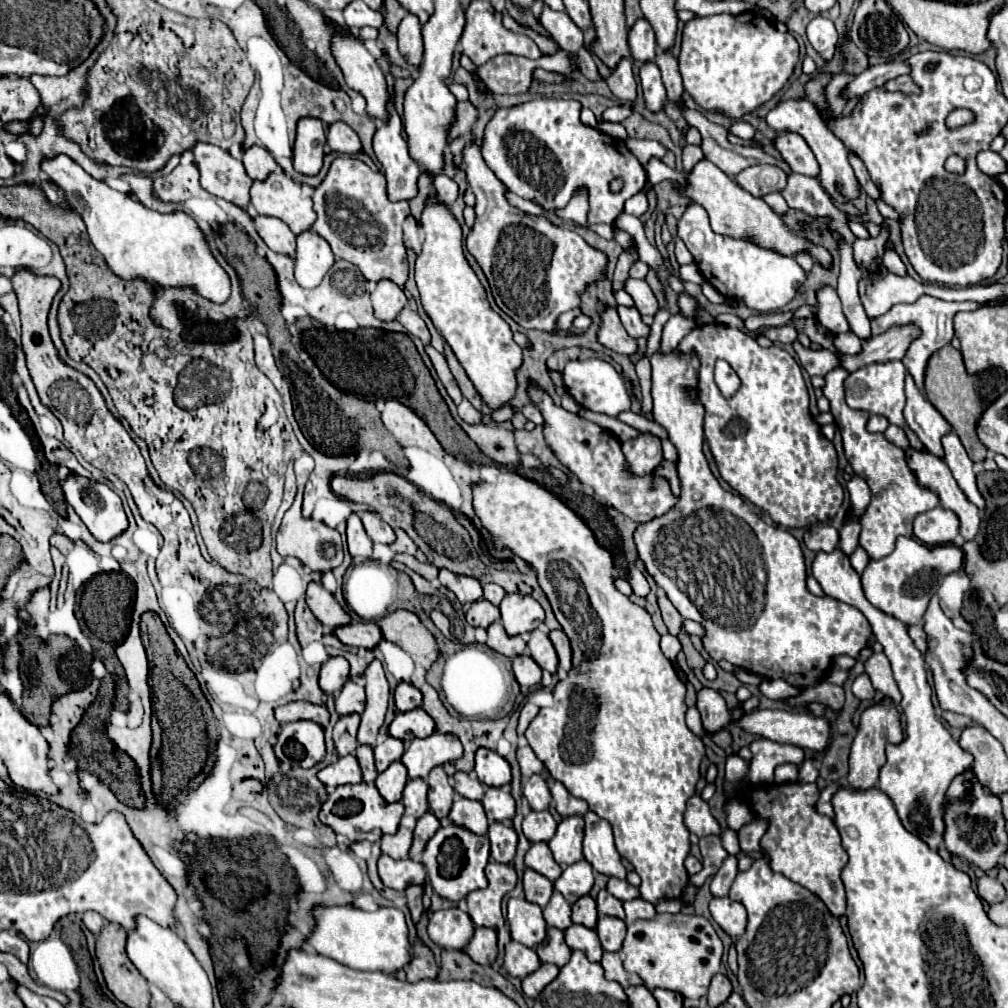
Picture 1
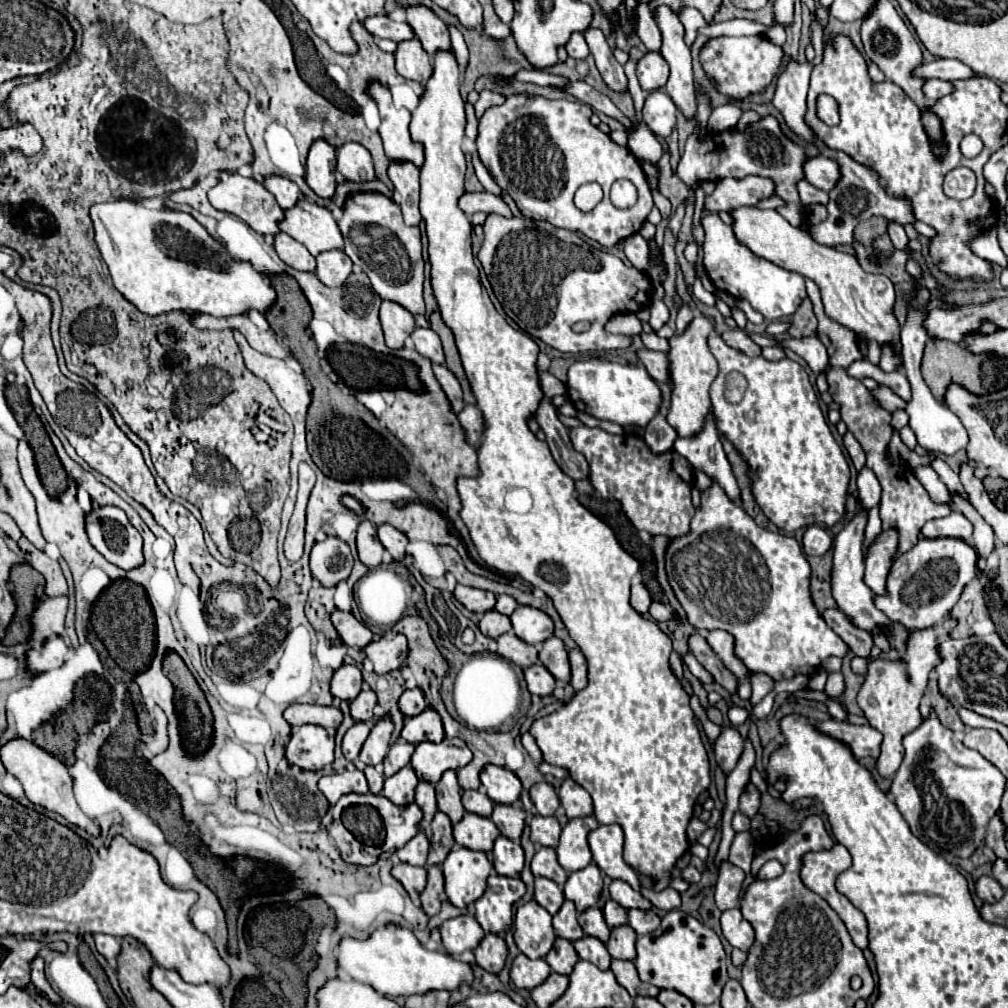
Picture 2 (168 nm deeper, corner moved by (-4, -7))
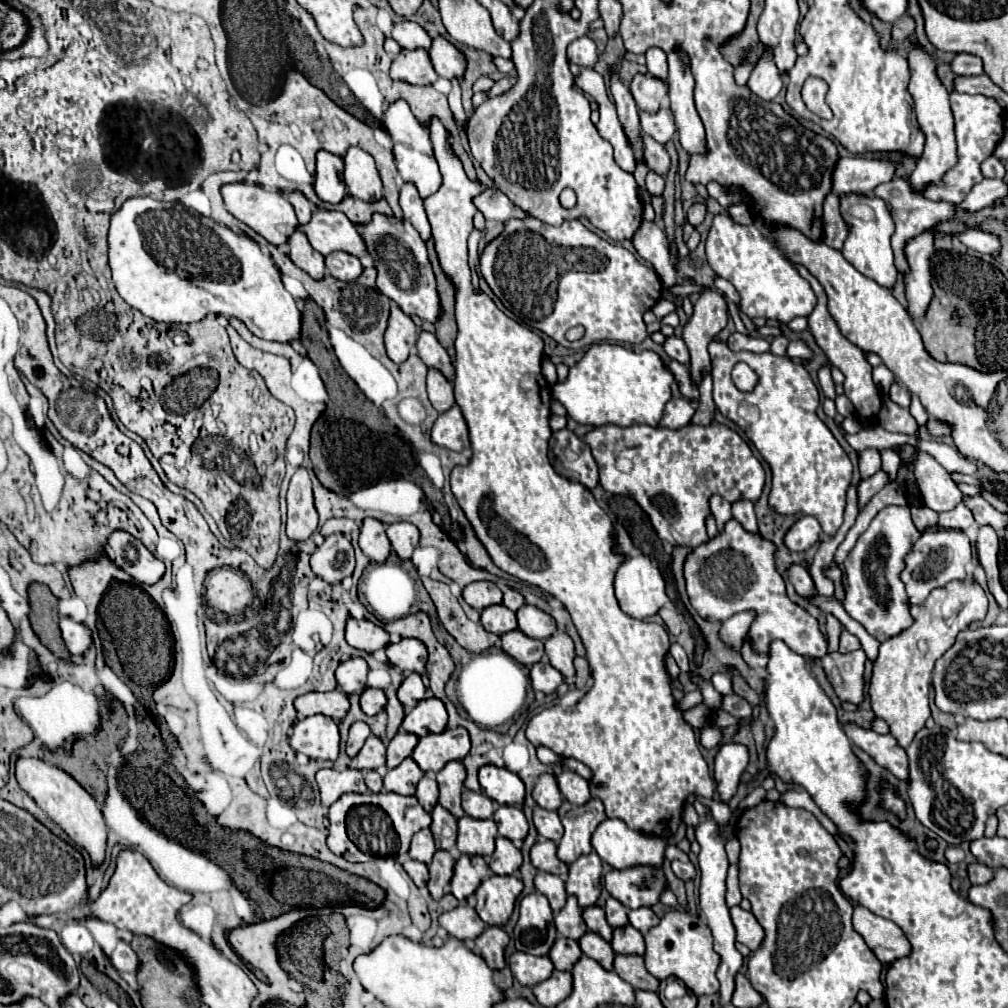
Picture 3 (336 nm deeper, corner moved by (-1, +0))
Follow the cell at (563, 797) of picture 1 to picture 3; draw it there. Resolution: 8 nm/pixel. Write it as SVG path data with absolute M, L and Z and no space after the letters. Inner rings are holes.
M563 770L561 776L557 778L559 782L559 790L561 794L573 804L573 806L581 806L585 804L589 798L591 798L591 792L589 792L589 782L585 778L581 778L577 772L573 770Z

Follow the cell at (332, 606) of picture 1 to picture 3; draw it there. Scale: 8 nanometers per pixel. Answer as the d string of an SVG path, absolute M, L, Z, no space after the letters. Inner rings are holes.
M349 618L345 638L353 648L369 652L369 654L383 650L385 646L391 644L389 634L381 626L369 620L355 620L355 618Z

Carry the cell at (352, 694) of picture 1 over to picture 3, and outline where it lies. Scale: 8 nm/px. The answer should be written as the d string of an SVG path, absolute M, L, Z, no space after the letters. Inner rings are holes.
M367 688L363 690L363 696L361 696L361 708L365 714L369 716L375 716L379 710L383 710L387 706L387 696L383 690L377 690L377 688Z

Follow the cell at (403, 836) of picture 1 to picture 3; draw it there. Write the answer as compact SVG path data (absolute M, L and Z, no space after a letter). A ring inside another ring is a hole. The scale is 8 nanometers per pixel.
M425 828L425 830L419 830L419 832L413 836L413 840L411 840L409 856L415 858L415 860L419 860L419 862L429 864L435 852L437 852L437 848L435 848L431 830L427 830L427 828Z

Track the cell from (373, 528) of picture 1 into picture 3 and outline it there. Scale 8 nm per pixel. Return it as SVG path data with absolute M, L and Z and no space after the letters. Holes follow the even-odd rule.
M397 522L387 526L387 536L401 560L409 560L419 544L419 530L409 522Z

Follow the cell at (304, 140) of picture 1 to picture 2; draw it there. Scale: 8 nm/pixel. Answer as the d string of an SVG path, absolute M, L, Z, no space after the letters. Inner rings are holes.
M316 139L308 151L306 159L306 183L308 187L320 197L332 197L336 187L336 153L334 147L324 141Z

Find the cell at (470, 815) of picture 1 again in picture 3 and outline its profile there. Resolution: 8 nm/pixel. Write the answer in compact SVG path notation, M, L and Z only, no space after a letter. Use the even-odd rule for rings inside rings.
M463 816L459 820L457 850L471 856L491 856L495 850L497 824L493 820L475 820Z

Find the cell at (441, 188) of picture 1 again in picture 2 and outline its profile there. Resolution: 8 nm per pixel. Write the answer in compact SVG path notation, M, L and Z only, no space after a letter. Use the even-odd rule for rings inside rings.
M464 193L458 201L460 209L472 217L476 211L484 211L484 213L498 213L498 215L504 215L504 217L512 217L510 213L510 207L496 195L492 193Z

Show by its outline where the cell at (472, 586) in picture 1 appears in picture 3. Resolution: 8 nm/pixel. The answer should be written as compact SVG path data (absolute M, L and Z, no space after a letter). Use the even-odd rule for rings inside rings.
M471 582L469 586L465 586L463 590L463 598L469 606L473 606L475 610L483 610L491 604L501 604L503 600L503 592L493 584L493 582Z

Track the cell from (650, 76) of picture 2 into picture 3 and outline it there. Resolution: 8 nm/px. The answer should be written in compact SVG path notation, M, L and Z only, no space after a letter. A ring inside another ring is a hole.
M637 74L629 86L631 94L633 94L633 100L639 108L639 112L657 112L661 106L667 106L667 84L661 82L661 80L655 80L651 78L649 74L643 76L643 74Z

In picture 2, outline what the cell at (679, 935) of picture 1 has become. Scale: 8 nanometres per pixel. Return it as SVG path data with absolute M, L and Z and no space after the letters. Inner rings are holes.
M682 911L666 913L658 931L640 935L636 939L636 953L638 957L634 959L634 965L642 981L652 983L658 989L674 989L686 995L692 1003L710 1005L718 1001L722 987L728 981L728 957L720 937L710 927Z

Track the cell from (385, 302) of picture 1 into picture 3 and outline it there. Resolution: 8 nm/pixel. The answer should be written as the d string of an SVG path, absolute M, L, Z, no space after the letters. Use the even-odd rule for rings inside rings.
M395 304L391 306L391 316L389 316L389 326L385 332L385 348L387 356L395 362L401 364L409 358L411 350L417 344L417 326L413 320Z

